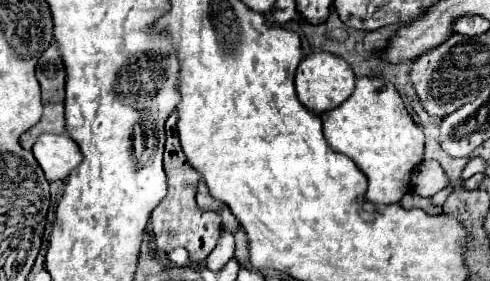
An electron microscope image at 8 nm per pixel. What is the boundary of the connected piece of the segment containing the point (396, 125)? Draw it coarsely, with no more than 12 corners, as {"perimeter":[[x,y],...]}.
{"perimeter":[[358,78],[320,114],[324,138],[396,204],[424,134],[392,82]]}

